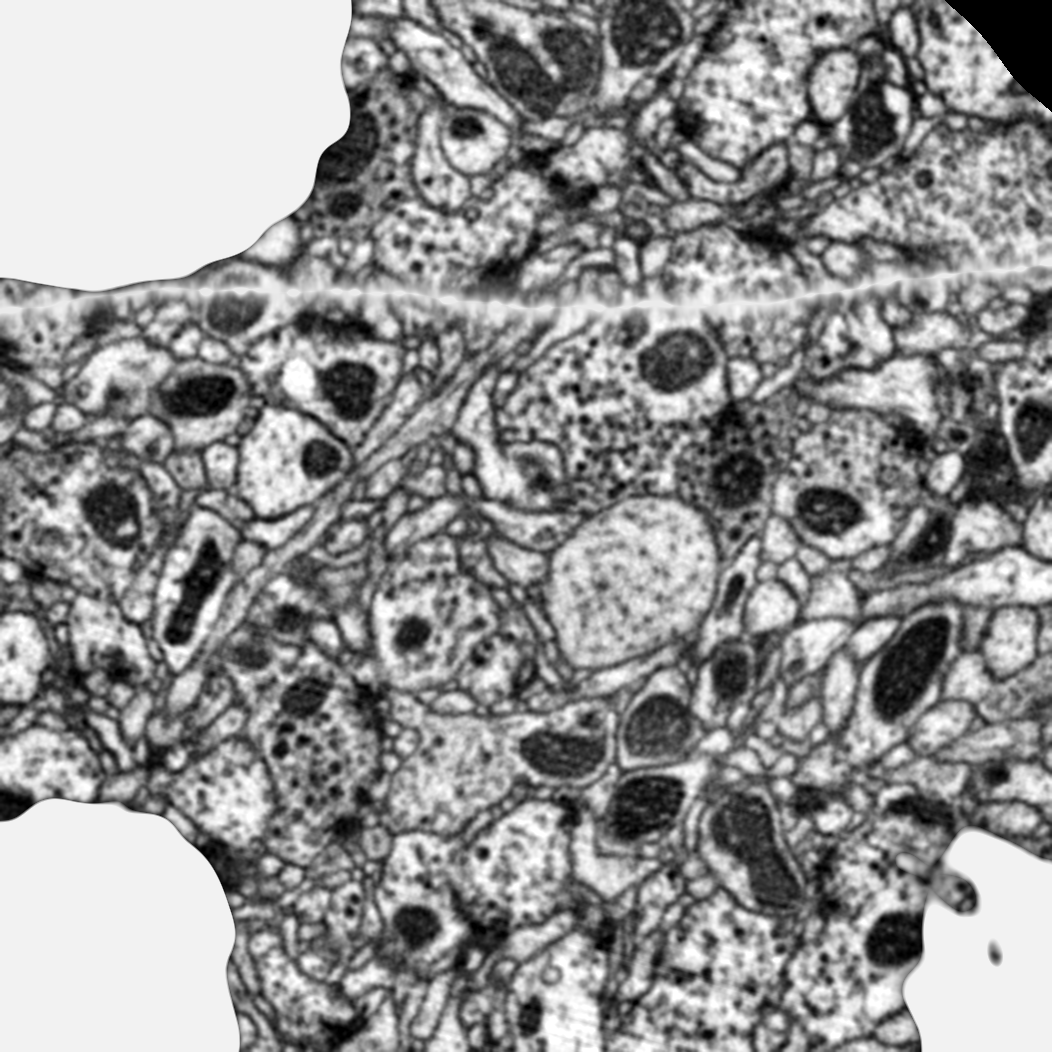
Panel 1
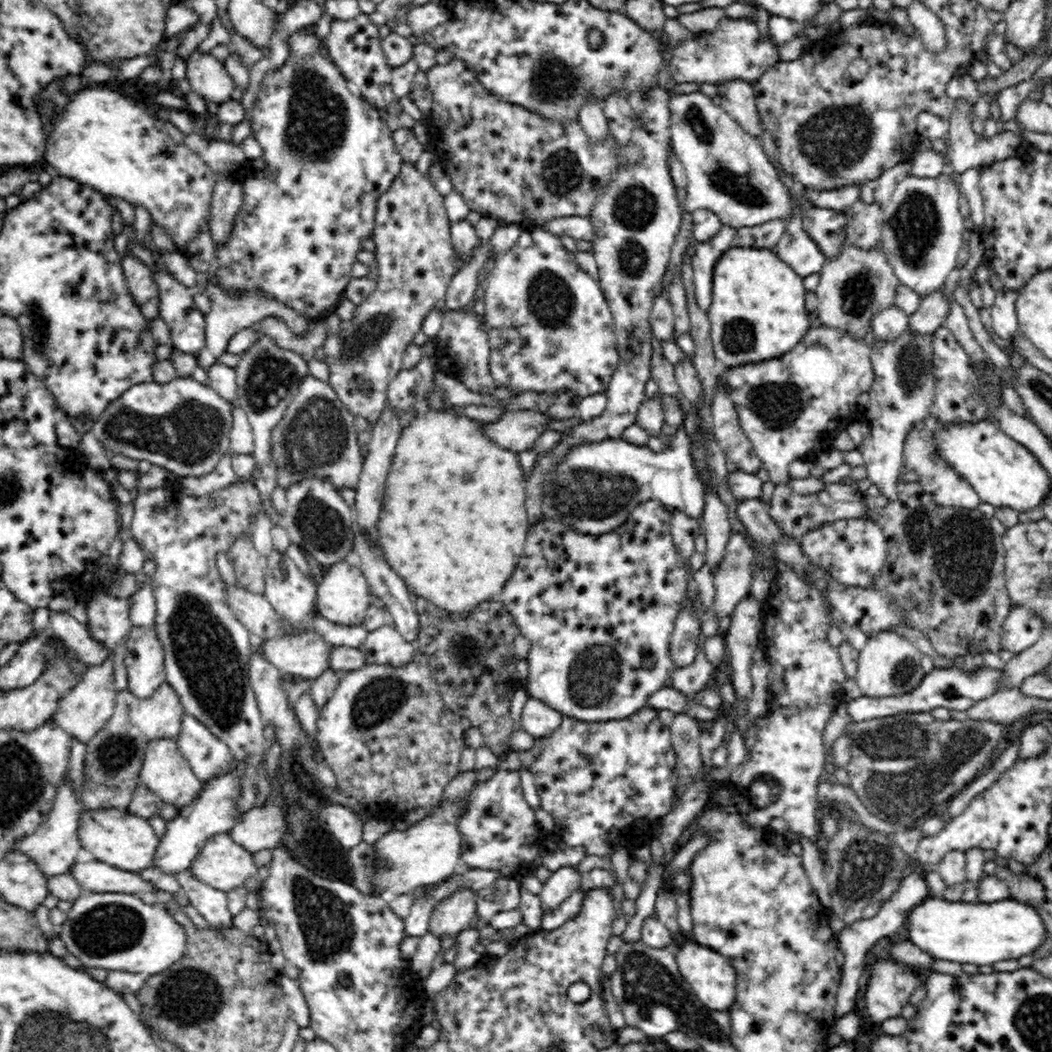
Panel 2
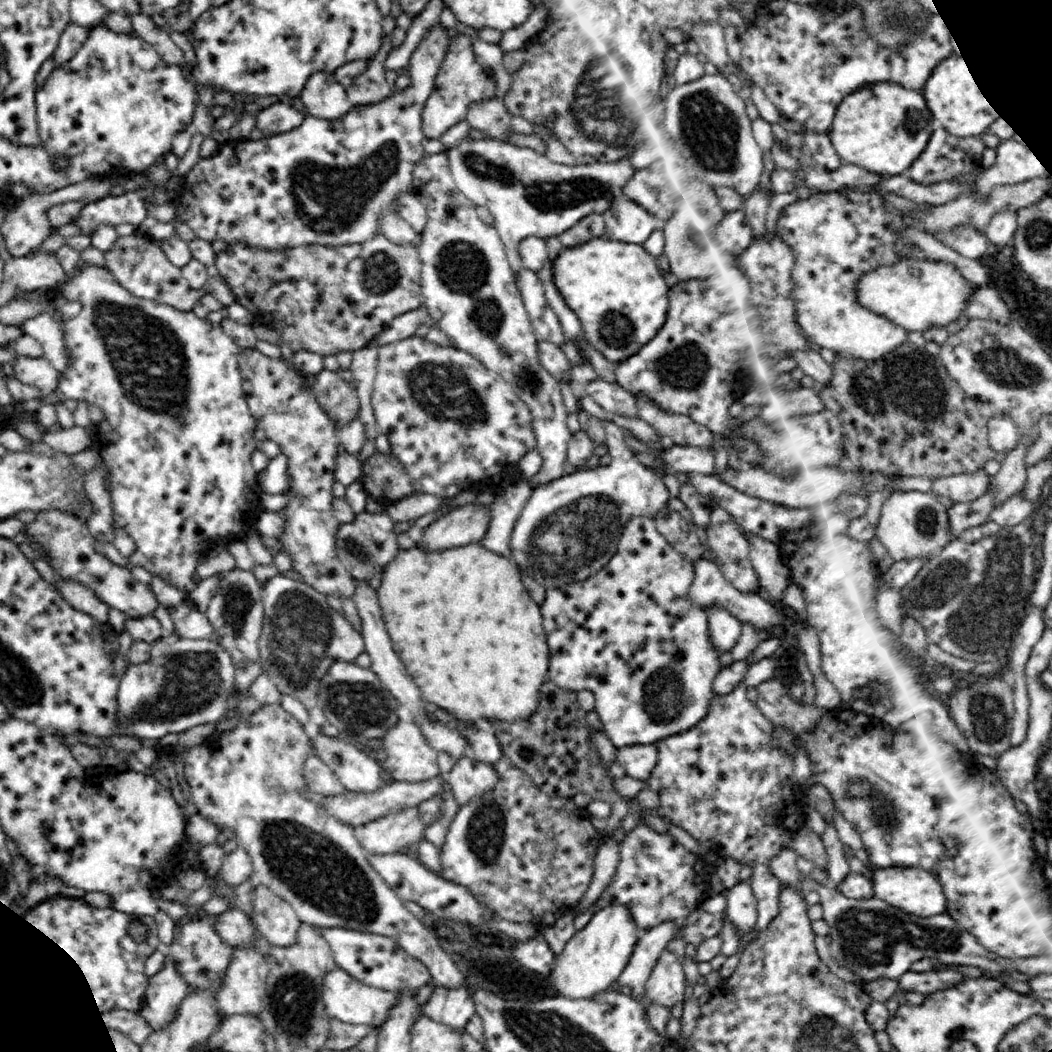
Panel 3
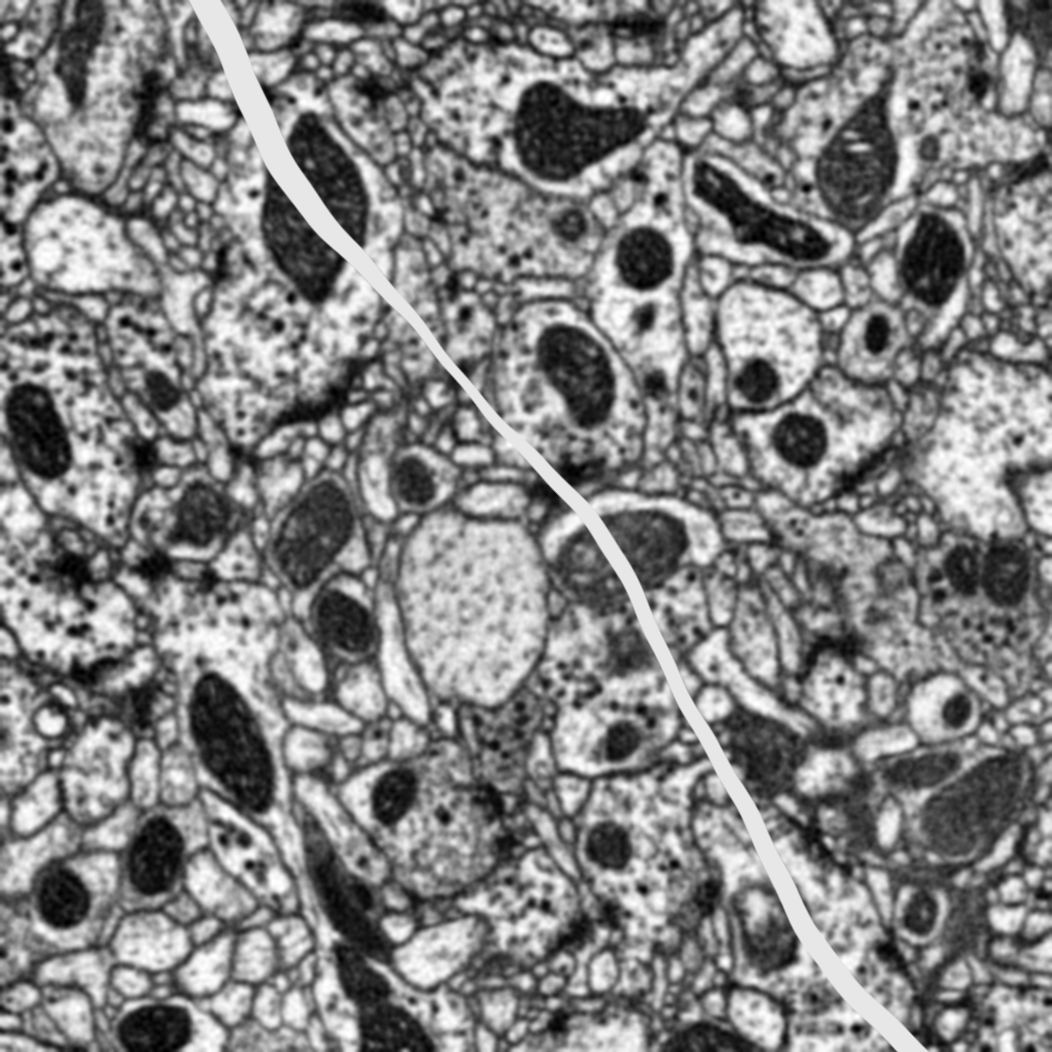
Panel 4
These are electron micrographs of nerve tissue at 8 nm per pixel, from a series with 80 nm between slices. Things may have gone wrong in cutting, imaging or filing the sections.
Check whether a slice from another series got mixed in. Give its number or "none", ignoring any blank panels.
none

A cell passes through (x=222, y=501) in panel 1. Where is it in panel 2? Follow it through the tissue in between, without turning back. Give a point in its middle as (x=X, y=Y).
(x=765, y=236)

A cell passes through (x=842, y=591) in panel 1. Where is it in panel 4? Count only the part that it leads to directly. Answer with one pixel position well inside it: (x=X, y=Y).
(x=305, y=750)

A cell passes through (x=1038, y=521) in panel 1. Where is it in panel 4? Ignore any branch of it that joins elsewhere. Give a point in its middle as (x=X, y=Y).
(x=255, y=958)

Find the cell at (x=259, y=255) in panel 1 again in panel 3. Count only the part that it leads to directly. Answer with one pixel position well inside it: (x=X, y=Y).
(x=921, y=295)

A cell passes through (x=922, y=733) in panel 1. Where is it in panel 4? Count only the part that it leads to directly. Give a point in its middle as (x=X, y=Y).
(x=178, y=786)

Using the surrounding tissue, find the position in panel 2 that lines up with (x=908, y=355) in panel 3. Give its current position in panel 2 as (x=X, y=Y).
(x=974, y=527)

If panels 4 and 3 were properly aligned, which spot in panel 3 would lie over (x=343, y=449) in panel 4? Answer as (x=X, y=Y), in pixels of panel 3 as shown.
(x=284, y=559)

